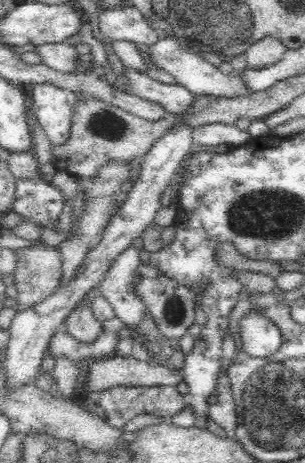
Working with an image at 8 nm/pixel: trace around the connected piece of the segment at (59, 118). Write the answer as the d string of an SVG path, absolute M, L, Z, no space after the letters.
M33 84L34 116L50 139L51 145L63 145L69 139L73 117L73 99L69 91L53 84Z

